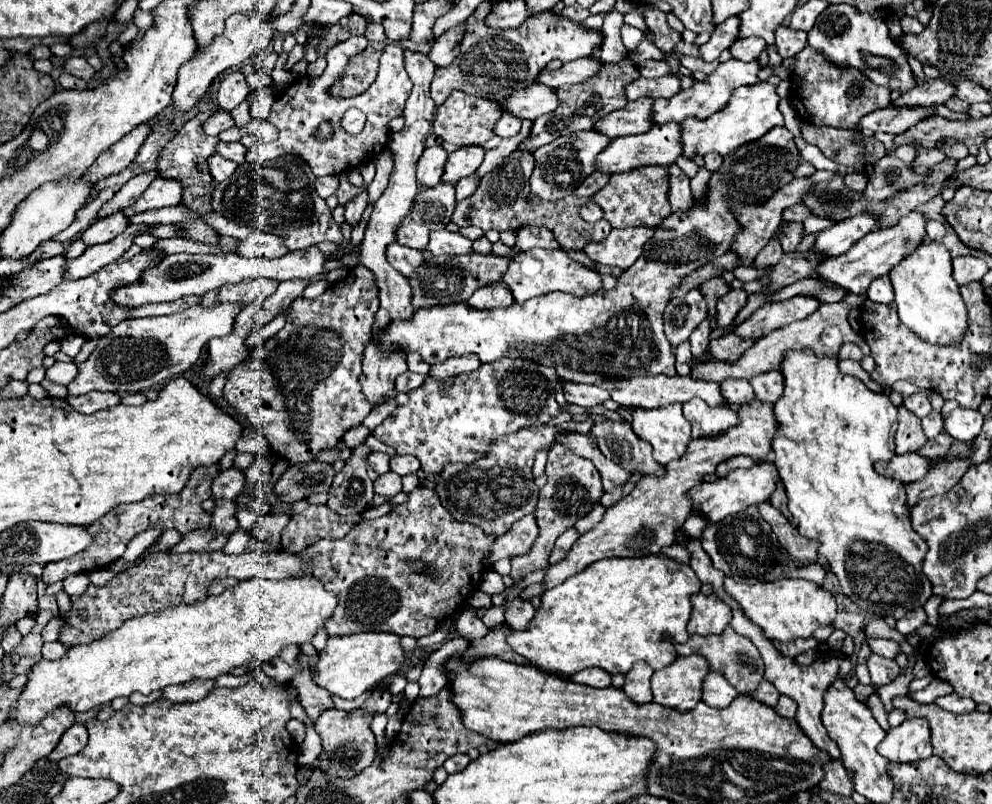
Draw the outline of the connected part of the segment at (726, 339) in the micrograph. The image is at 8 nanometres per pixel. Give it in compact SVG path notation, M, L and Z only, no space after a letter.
M726 333L718 339L712 339L710 341L710 349L712 349L712 355L718 359L718 361L734 361L738 359L738 355L742 355L754 341L746 341L746 339L740 339L738 335L734 333Z

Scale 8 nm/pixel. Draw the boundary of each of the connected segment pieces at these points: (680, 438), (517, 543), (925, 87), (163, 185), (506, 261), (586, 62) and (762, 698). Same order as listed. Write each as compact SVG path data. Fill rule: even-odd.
M674 403L660 409L638 409L632 413L634 433L652 443L654 459L660 465L680 459L690 443L690 423L682 415L682 405Z
M530 513L524 519L516 521L508 533L504 533L494 541L494 551L490 553L490 559L498 561L502 557L512 559L518 555L526 555L532 549L536 537L538 537L538 525L536 517Z
M938 77L938 79L926 79L924 83L920 83L918 87L914 87L914 91L902 93L894 105L908 105L908 107L916 107L916 105L942 105L946 103L950 97L956 95L956 87L954 83Z
M158 177L148 185L148 189L140 195L140 199L134 205L124 209L124 213L128 217L132 217L132 215L138 215L142 211L178 205L180 201L182 201L182 187L178 187L178 183L174 183L174 181Z
M510 253L506 257L500 255L464 255L464 257L430 257L424 259L422 267L414 271L412 277L408 277L412 291L414 291L414 307L432 307L432 305L444 305L444 303L462 303L472 297L472 293L488 283L496 283L506 273L508 265L514 261L518 253Z
M582 57L582 59L576 59L576 61L564 63L558 71L542 71L536 81L546 83L548 87L560 89L560 87L568 87L568 85L574 85L574 83L584 83L590 77L596 77L602 67L604 67L604 63L600 59Z
M762 681L762 687L758 687L758 691L754 693L754 699L758 699L760 703L768 703L770 707L774 707L778 703L780 693L776 691L776 687L770 681Z

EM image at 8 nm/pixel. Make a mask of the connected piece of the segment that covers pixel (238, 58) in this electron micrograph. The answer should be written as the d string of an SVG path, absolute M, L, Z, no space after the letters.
M252 11L250 15L232 15L226 21L226 31L222 35L218 35L218 39L214 39L214 43L210 47L206 47L204 51L196 51L194 59L190 59L190 63L184 63L180 67L178 83L176 83L176 89L172 95L174 111L178 115L192 111L200 103L200 99L206 95L212 81L222 71L226 71L230 67L240 67L248 57L252 57L258 51L264 51L270 45L272 35L274 35L274 27L270 25L270 17L260 17L256 11Z

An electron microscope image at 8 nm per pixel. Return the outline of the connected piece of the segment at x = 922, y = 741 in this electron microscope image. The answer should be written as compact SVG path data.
M910 717L902 725L892 727L884 741L878 745L878 753L892 763L912 763L932 755L930 725L924 717Z

